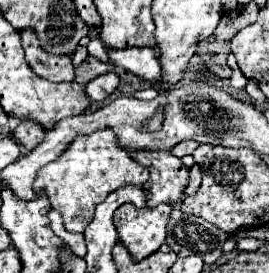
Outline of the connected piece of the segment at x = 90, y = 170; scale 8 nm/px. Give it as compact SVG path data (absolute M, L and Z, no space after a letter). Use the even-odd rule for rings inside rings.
M102 129L74 139L74 143L54 163L42 167L42 175L38 175L34 181L34 191L46 191L50 205L62 213L64 227L68 231L82 233L94 215L94 207L102 203L112 191L124 185L142 187L146 181L146 167L138 167L138 163L130 159L128 151L118 147L114 133L110 129Z

